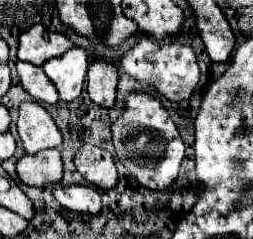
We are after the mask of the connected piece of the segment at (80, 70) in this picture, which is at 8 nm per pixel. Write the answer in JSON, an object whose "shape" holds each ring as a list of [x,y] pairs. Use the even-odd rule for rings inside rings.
{"shape":[[[70,48],[66,54],[48,60],[42,68],[58,88],[62,102],[72,102],[82,94],[88,70],[88,56],[84,48]]]}

